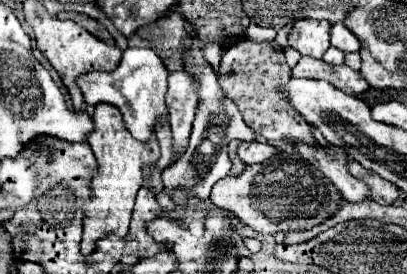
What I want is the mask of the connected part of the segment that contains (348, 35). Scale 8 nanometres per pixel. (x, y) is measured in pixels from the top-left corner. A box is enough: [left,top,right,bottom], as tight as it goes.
[330,22,360,54]

